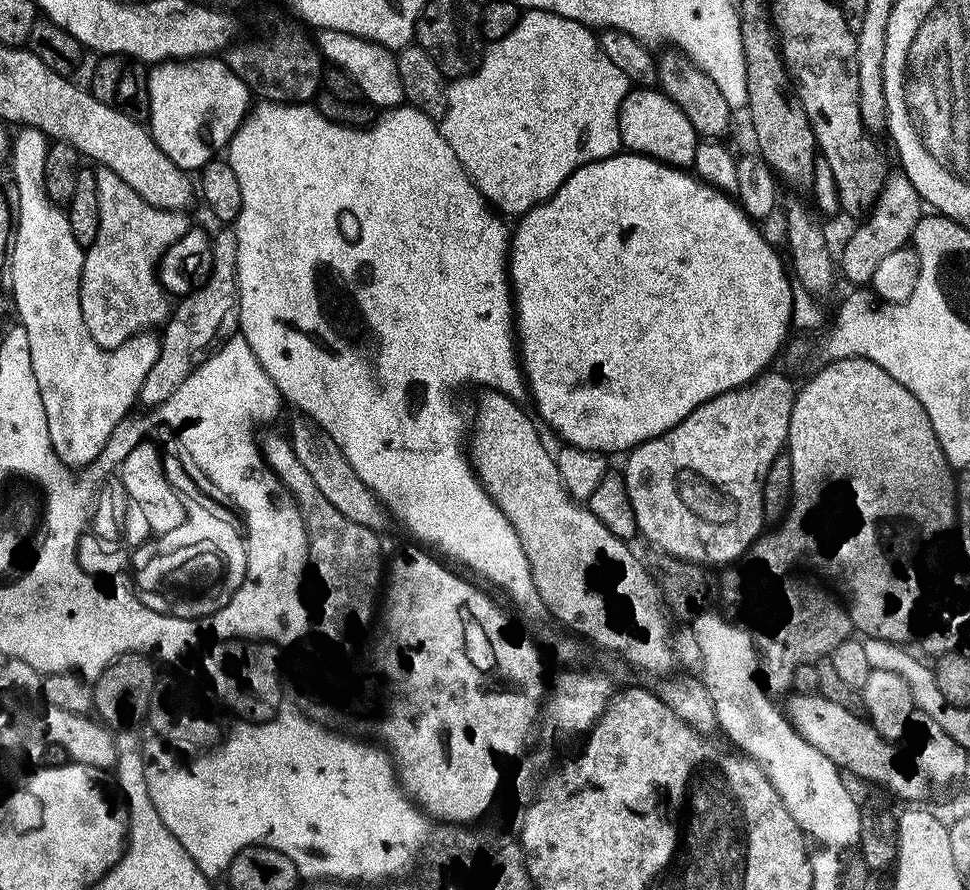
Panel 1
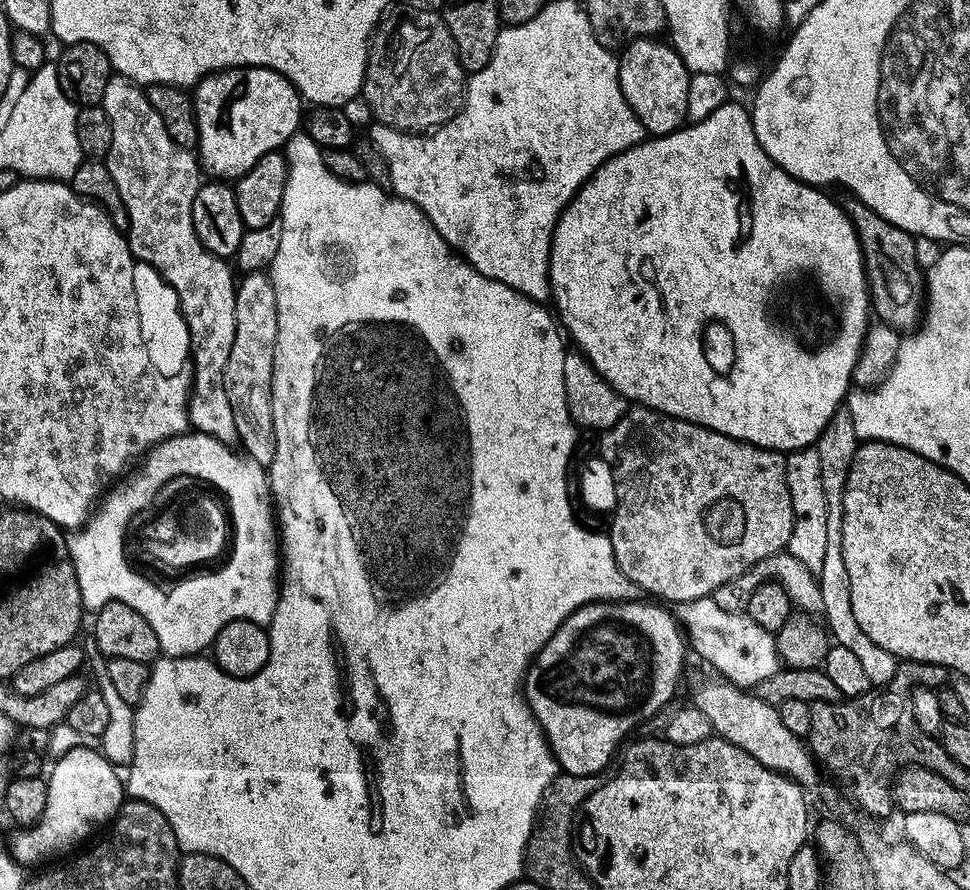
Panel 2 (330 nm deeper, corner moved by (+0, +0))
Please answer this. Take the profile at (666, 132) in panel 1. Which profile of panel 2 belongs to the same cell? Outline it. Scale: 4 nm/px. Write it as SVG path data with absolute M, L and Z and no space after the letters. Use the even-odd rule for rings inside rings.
M660 38L633 40L619 53L620 89L624 100L642 122L645 133L665 136L685 123L689 71L671 43Z

